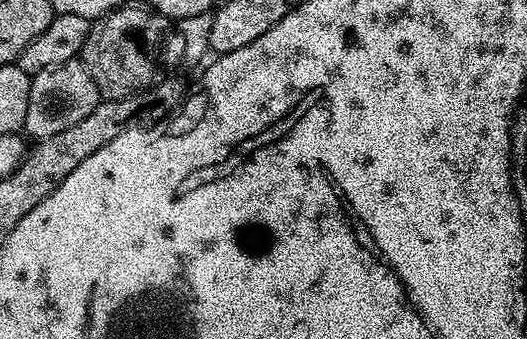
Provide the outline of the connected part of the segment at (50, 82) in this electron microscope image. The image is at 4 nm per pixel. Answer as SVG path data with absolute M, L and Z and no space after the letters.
M82 60L66 61L57 67L49 67L36 73L31 78L29 112L26 113L23 124L26 136L42 139L49 135L57 135L57 131L65 131L65 127L81 123L81 119L85 119L85 115L89 115L89 111L93 111L93 107L97 107L100 100L97 83L93 83L93 75L89 75Z

